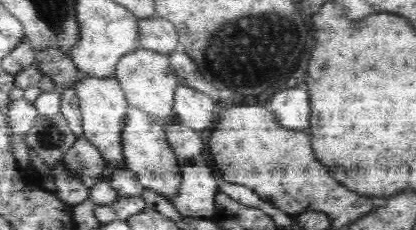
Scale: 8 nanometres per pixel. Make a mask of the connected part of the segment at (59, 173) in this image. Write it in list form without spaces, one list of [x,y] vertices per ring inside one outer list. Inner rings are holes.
[[[63,161],[51,167],[51,173],[54,177],[56,190],[54,193],[59,196],[63,202],[76,206],[89,197],[90,188],[81,184],[79,176],[75,176],[71,170],[65,168]]]

